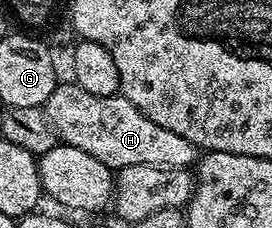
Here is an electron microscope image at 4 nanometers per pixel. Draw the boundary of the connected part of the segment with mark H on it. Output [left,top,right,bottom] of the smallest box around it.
[46,83,200,171]

